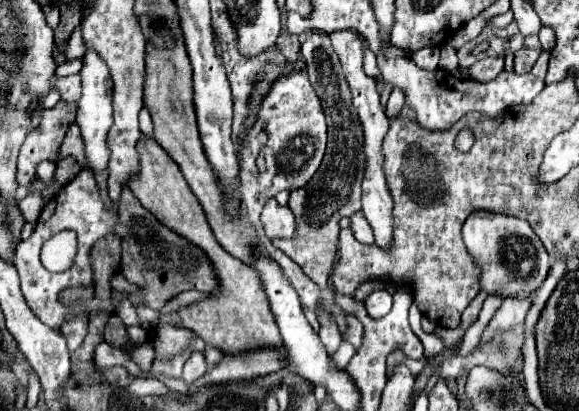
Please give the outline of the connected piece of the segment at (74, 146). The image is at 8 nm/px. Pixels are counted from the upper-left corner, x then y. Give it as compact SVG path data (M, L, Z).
M73 122L65 134L61 152L59 152L59 160L63 160L65 156L75 156L77 162L83 166L83 140L81 140L81 132L79 126Z

